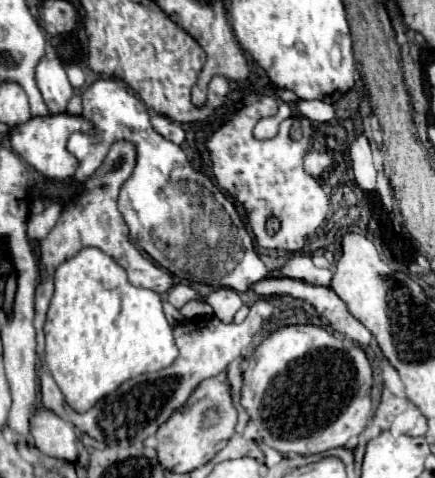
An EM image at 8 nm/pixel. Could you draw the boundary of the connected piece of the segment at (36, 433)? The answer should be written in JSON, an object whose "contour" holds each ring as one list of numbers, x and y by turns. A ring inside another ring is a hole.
{"contour":[[47,408,35,410,31,416,31,436,35,440,35,446,55,458,63,458,69,462,79,460,77,452,77,436,75,436,75,426]]}

